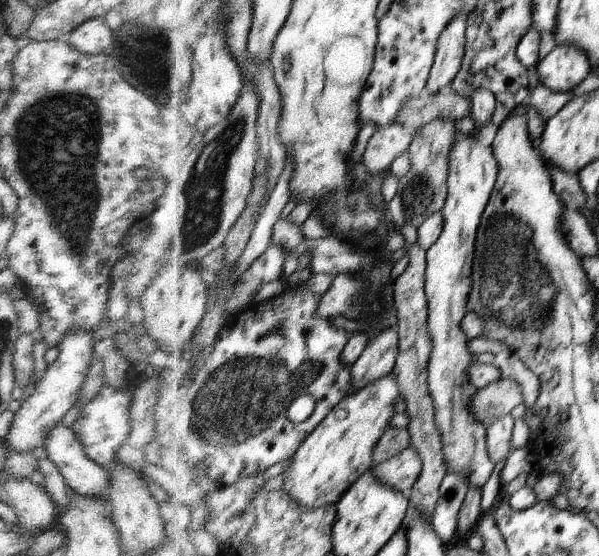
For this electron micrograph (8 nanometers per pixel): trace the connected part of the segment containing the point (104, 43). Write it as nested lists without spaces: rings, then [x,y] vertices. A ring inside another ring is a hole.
[[[103,18],[90,19],[71,32],[69,44],[84,54],[104,54],[113,45],[113,35]]]

